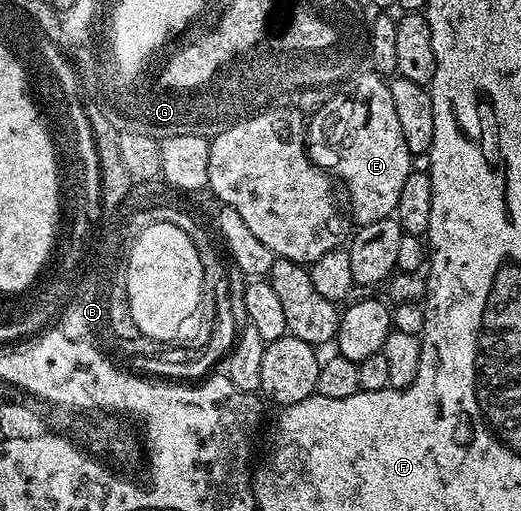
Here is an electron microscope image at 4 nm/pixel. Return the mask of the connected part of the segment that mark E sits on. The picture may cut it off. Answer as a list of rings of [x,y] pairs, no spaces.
[[[375,72],[368,73],[360,86],[360,93],[368,98],[368,118],[364,118],[364,126],[356,130],[352,146],[344,150],[344,160],[337,166],[337,179],[342,186],[344,181],[344,186],[348,189],[346,202],[350,207],[351,221],[357,227],[374,224],[374,220],[395,215],[402,184],[406,184],[406,176],[412,174],[413,158],[406,148],[402,127],[398,125],[398,116],[394,112],[394,96],[390,96],[388,82],[378,82]]]

